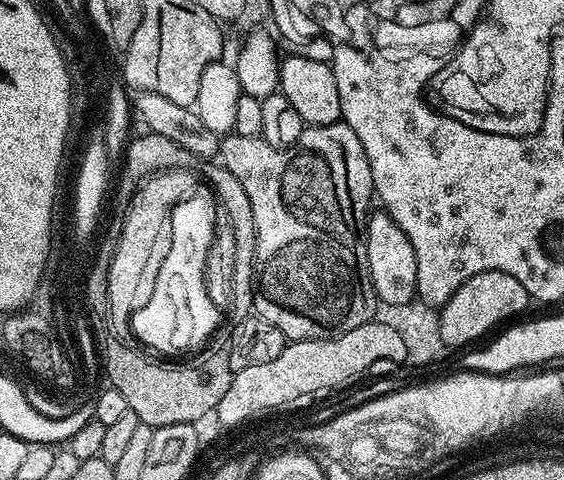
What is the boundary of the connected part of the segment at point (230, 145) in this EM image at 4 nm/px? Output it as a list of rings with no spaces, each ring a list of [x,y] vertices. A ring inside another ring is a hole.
[[[342,122],[330,124],[329,126],[310,126],[304,127],[301,138],[297,138],[295,143],[297,146],[303,146],[299,154],[295,154],[293,162],[293,184],[285,184],[285,186],[293,186],[293,206],[289,206],[287,210],[287,202],[285,202],[285,194],[281,194],[281,176],[285,170],[285,156],[281,153],[271,154],[267,152],[263,156],[263,148],[265,141],[262,136],[237,136],[228,134],[219,141],[218,159],[223,167],[233,170],[233,175],[241,181],[241,186],[245,186],[245,194],[249,197],[249,203],[253,206],[253,226],[255,227],[255,270],[257,273],[257,289],[253,294],[253,312],[254,315],[265,318],[265,322],[270,322],[272,326],[277,326],[277,330],[281,330],[281,334],[287,336],[288,341],[296,340],[331,340],[335,336],[345,334],[349,330],[357,330],[357,326],[365,326],[372,323],[376,319],[377,309],[380,307],[381,301],[375,295],[373,290],[373,282],[369,274],[369,262],[367,261],[367,217],[373,211],[373,174],[369,170],[369,158],[365,158],[365,146],[361,146],[361,142],[357,139],[357,134],[353,134],[353,130],[348,124]]]

